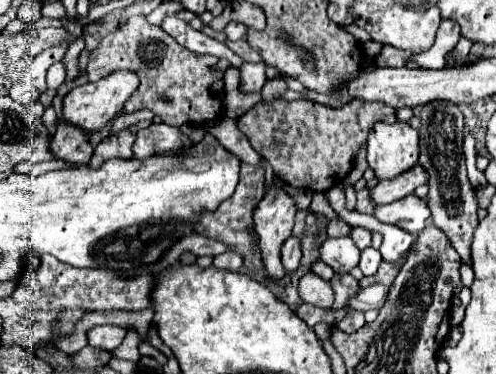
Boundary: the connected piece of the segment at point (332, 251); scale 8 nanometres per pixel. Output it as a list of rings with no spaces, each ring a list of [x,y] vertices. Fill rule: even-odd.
[[[350,237],[326,239],[320,247],[320,259],[338,273],[348,273],[360,261],[360,249]]]

